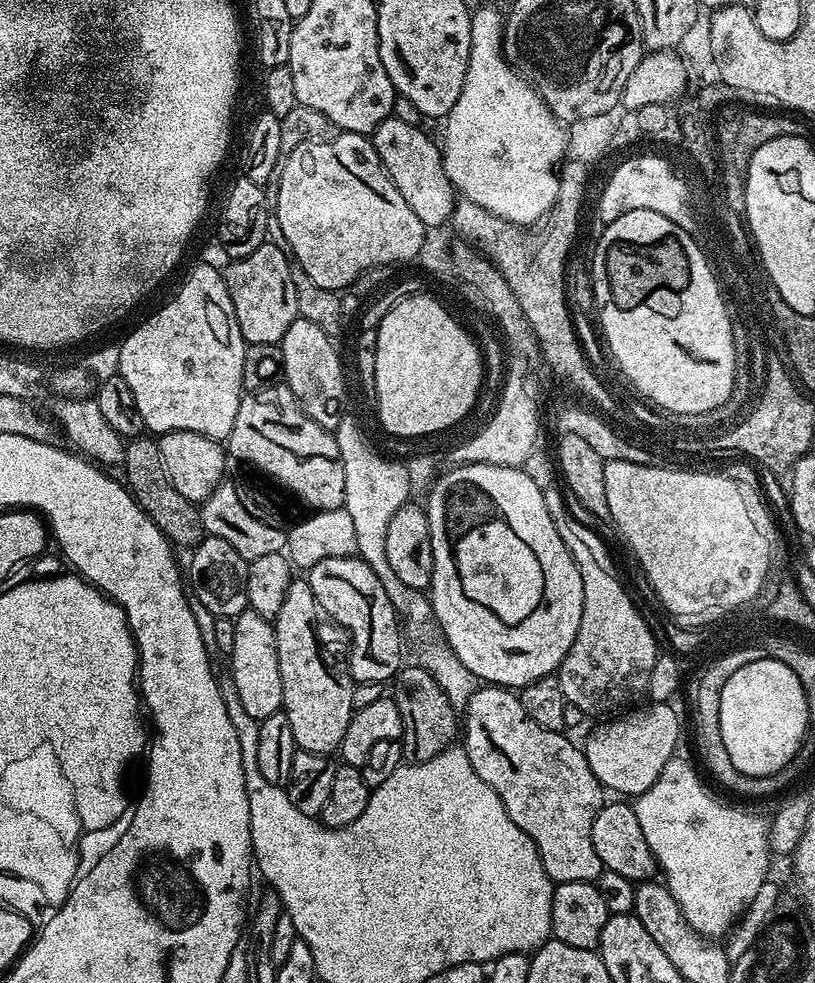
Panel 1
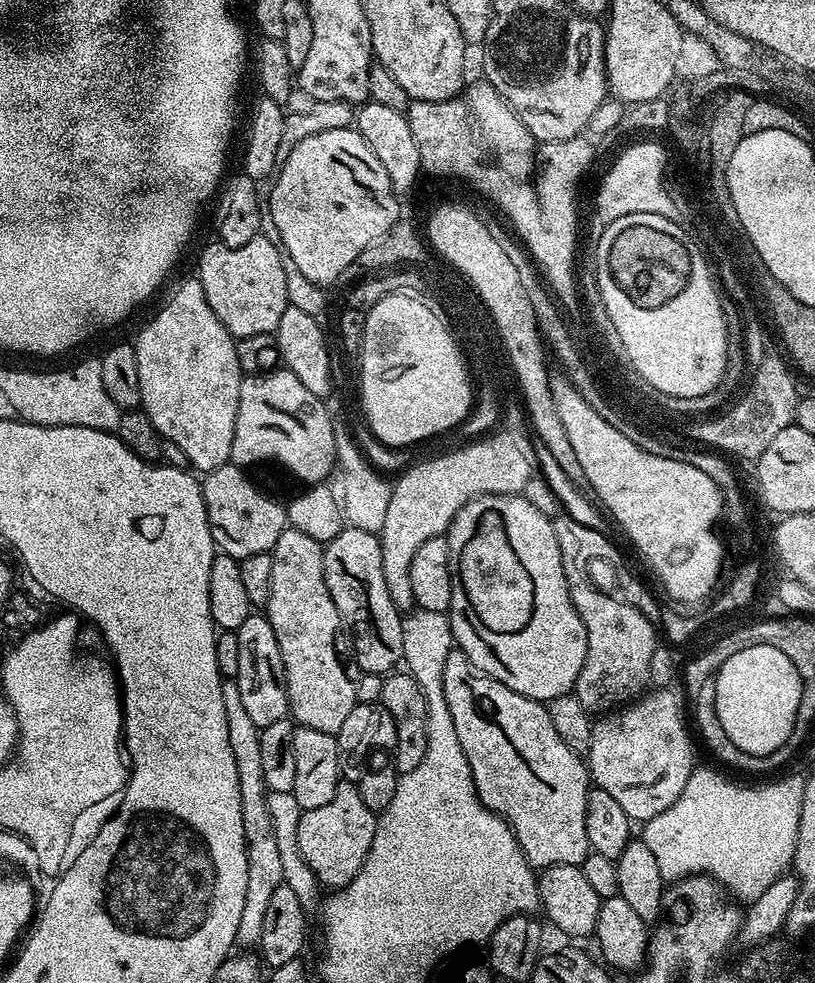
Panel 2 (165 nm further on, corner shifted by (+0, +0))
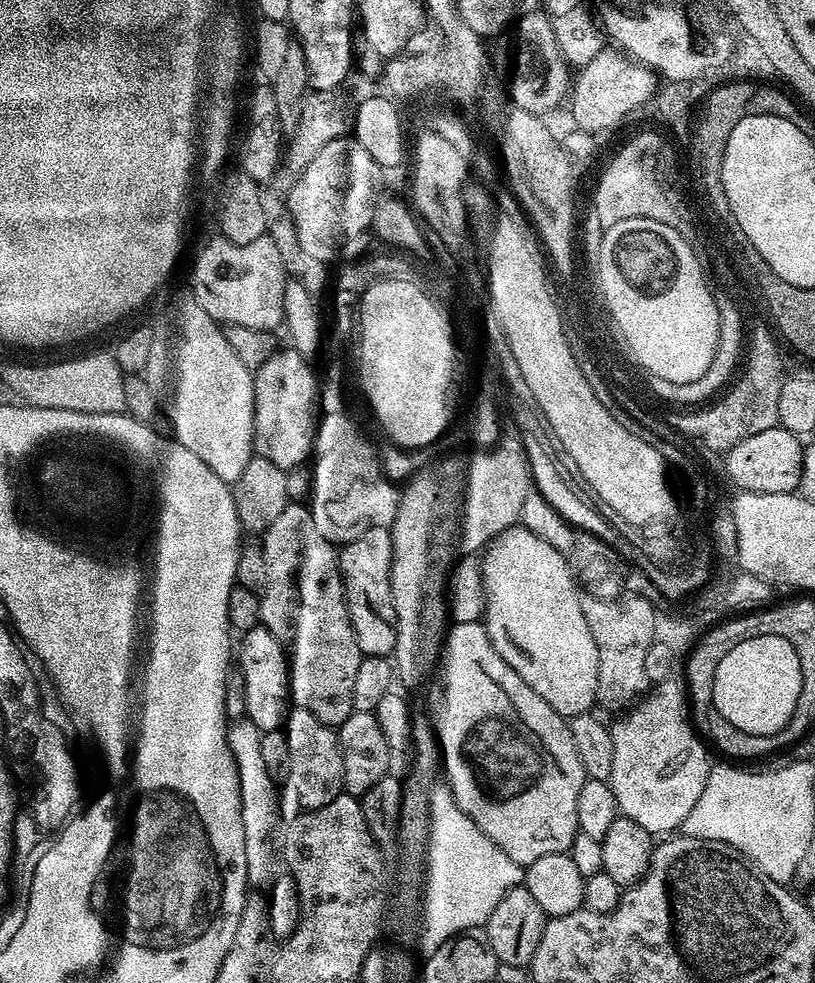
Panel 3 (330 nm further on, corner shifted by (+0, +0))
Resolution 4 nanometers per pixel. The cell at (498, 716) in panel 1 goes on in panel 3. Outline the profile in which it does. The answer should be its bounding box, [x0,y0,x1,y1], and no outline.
[430,623,586,866]

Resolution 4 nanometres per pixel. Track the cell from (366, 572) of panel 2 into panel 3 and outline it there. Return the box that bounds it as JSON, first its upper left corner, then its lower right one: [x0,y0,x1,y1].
[339,527,396,657]

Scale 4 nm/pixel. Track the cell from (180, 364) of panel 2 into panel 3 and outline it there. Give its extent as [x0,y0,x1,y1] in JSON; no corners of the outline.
[146,299,254,482]

